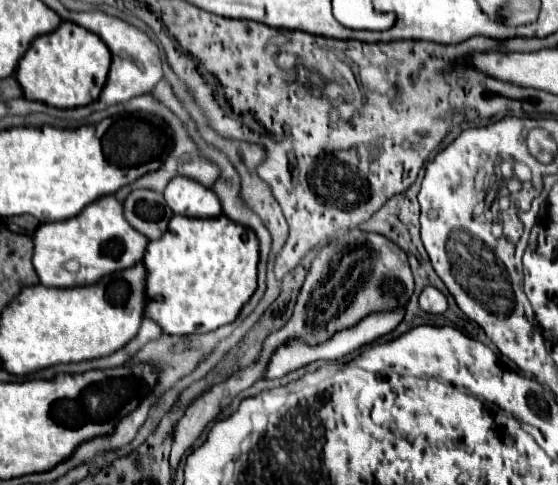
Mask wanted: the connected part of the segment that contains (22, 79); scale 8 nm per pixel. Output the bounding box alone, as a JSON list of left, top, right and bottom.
[16,21,110,109]

